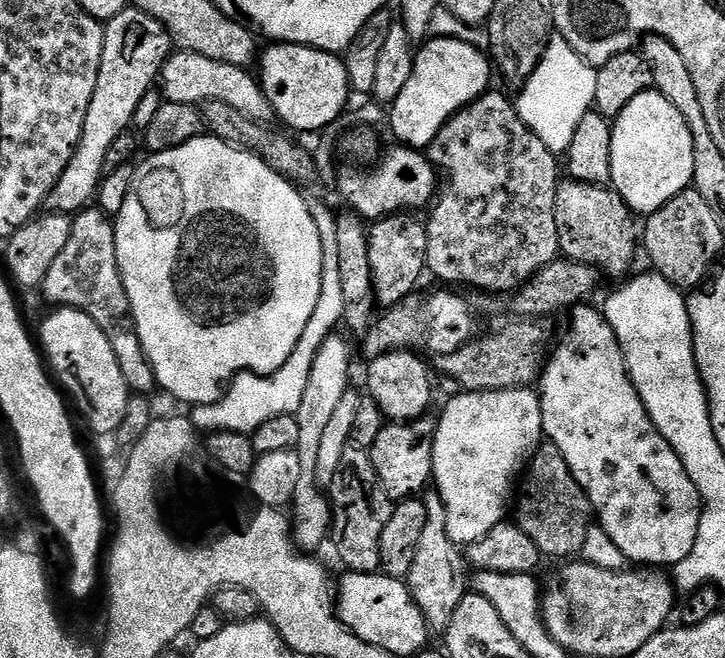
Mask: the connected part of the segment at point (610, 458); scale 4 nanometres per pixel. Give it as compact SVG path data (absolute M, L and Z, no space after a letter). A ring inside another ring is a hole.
M577 306L571 309L570 315L567 317L567 319L569 318L568 333L565 334L564 341L557 348L555 345L551 349L548 362L544 365L544 375L538 381L538 395L540 397L544 434L550 443L562 454L562 458L566 458L566 466L570 466L574 478L580 483L582 490L588 493L593 513L598 517L599 527L603 528L605 534L614 542L614 546L618 546L618 550L622 550L625 561L632 563L633 560L636 563L633 565L636 566L656 566L652 564L674 566L687 558L690 550L694 550L694 542L698 538L698 526L702 523L700 492L694 486L690 474L686 474L686 466L682 466L682 462L678 458L676 451L670 446L670 442L666 442L666 438L662 438L662 434L654 426L654 422L650 418L650 414L646 410L638 390L634 386L634 382L628 377L628 367L624 361L620 343L614 334L614 330L606 322L603 311L599 307L588 307Z

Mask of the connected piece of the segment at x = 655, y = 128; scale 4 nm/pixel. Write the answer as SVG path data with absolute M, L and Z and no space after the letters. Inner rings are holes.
M655 90L638 94L612 124L611 187L628 203L633 213L651 214L666 206L692 184L694 138L686 118L669 100Z

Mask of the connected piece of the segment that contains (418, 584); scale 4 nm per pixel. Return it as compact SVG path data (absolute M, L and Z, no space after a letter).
M428 490L423 493L422 499L426 506L426 526L422 530L422 539L418 542L418 555L414 557L414 566L410 566L406 583L408 593L414 598L418 610L422 610L429 629L433 633L443 634L450 626L450 618L454 618L454 610L458 610L458 602L462 602L462 598L470 591L470 568L461 545L453 542L450 538L450 530L446 530L446 506L442 502L440 493Z

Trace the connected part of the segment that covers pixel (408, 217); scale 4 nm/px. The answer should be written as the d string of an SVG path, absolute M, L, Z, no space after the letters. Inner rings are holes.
M397 214L375 221L368 229L370 270L376 303L381 309L393 308L417 291L428 266L428 226L416 214Z

